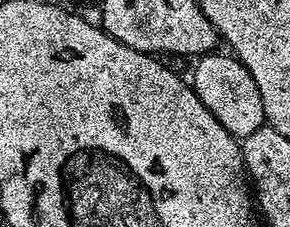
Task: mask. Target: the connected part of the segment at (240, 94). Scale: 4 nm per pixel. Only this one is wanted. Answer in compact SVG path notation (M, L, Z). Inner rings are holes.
M210 54L200 57L193 68L193 80L191 87L193 93L215 114L219 126L227 130L233 136L244 138L255 134L265 124L263 114L263 98L259 98L259 86L255 86L255 78L239 63L237 57L232 54Z

